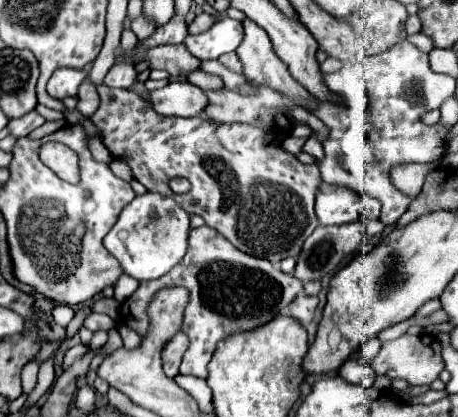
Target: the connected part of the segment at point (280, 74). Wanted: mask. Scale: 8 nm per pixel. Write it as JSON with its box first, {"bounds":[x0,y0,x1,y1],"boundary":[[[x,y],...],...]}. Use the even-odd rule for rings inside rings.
{"bounds":[237,18,313,99],"boundary":[[[246,18],[243,21],[243,41],[237,47],[237,55],[243,63],[243,71],[247,79],[257,83],[265,83],[277,91],[285,91],[285,95],[293,95],[293,99],[311,99],[313,95],[297,83],[285,63],[275,55],[271,41],[261,27]]]}

